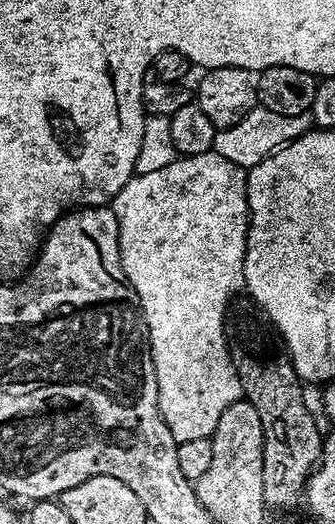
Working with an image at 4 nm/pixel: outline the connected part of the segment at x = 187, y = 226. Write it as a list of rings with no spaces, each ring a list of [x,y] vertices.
[[[210,152],[210,153],[203,153],[203,154],[202,154],[202,155],[194,155],[194,156],[193,156],[193,157],[185,157],[185,156],[181,156],[181,157],[180,157],[180,158],[179,158],[179,159],[177,159],[177,160],[174,160],[174,161],[173,161],[173,162],[172,162],[172,163],[170,163],[170,165],[169,165],[169,166],[166,166],[166,167],[163,167],[163,168],[159,168],[159,170],[158,170],[158,171],[153,171],[153,172],[151,172],[151,173],[150,173],[150,174],[135,174],[135,175],[134,175],[134,176],[133,176],[133,177],[132,177],[132,178],[131,178],[131,179],[130,179],[130,180],[129,180],[129,181],[127,181],[127,182],[126,182],[126,183],[125,183],[125,185],[124,185],[124,186],[123,186],[123,187],[122,187],[122,191],[118,191],[118,195],[117,195],[117,196],[116,196],[116,197],[114,197],[114,198],[112,198],[112,200],[111,200],[111,202],[110,202],[110,207],[111,207],[111,209],[112,209],[112,210],[114,210],[114,211],[115,211],[115,212],[116,212],[116,218],[117,218],[117,219],[119,219],[119,220],[120,220],[120,266],[121,266],[121,267],[122,267],[122,268],[124,268],[124,274],[126,274],[126,275],[127,275],[127,276],[128,276],[128,282],[130,282],[130,283],[131,283],[131,284],[132,284],[132,286],[133,286],[133,287],[134,287],[134,291],[135,291],[135,292],[136,292],[136,294],[137,294],[137,295],[139,295],[139,297],[140,297],[140,310],[141,310],[141,311],[142,311],[142,312],[144,312],[144,321],[145,321],[145,322],[146,322],[146,324],[148,324],[148,342],[149,342],[149,343],[150,343],[150,344],[152,344],[152,358],[153,358],[153,359],[154,359],[154,371],[155,371],[155,372],[156,372],[156,378],[157,378],[157,379],[158,379],[158,399],[159,399],[159,400],[160,400],[160,413],[161,413],[161,414],[162,414],[162,416],[163,416],[163,417],[164,417],[164,422],[166,422],[166,423],[167,423],[167,424],[168,424],[168,426],[169,426],[169,427],[170,427],[170,431],[171,431],[171,432],[172,432],[172,433],[173,433],[173,435],[174,435],[174,436],[176,436],[176,438],[177,438],[177,439],[183,439],[183,438],[186,438],[186,437],[189,437],[189,438],[190,438],[190,439],[198,439],[198,438],[199,438],[199,437],[211,437],[211,435],[212,435],[212,432],[213,432],[213,431],[215,431],[215,430],[216,430],[216,428],[217,428],[217,427],[218,427],[218,419],[222,419],[222,411],[226,411],[226,407],[230,407],[230,406],[231,406],[231,405],[233,405],[233,403],[234,403],[234,402],[236,402],[236,401],[239,401],[239,400],[241,400],[241,397],[242,397],[242,386],[241,386],[241,384],[240,384],[240,376],[239,376],[239,374],[237,374],[237,373],[236,373],[236,366],[235,366],[235,364],[234,364],[234,362],[233,362],[233,359],[232,359],[232,354],[231,354],[231,352],[230,352],[230,341],[229,341],[229,338],[228,338],[228,337],[227,337],[227,336],[226,336],[226,329],[225,329],[225,333],[224,333],[224,312],[226,312],[226,311],[227,311],[227,309],[228,309],[228,300],[230,300],[230,299],[231,299],[231,297],[232,297],[232,296],[234,296],[234,295],[235,295],[235,293],[236,293],[236,288],[238,288],[238,287],[239,287],[239,288],[241,288],[241,286],[243,286],[243,285],[244,285],[244,252],[245,252],[245,251],[246,251],[246,243],[247,243],[247,242],[248,242],[248,219],[249,219],[249,215],[248,215],[248,178],[247,178],[247,176],[246,176],[246,173],[245,173],[245,170],[244,170],[244,169],[243,169],[243,168],[240,168],[240,167],[239,167],[239,166],[237,166],[237,165],[235,165],[235,164],[234,164],[234,163],[232,163],[232,162],[231,162],[231,161],[229,161],[229,160],[228,160],[228,159],[226,159],[226,158],[224,158],[224,157],[223,157],[223,156],[222,156],[222,155],[220,155],[220,154],[218,154],[218,153],[216,153],[216,152]]]

